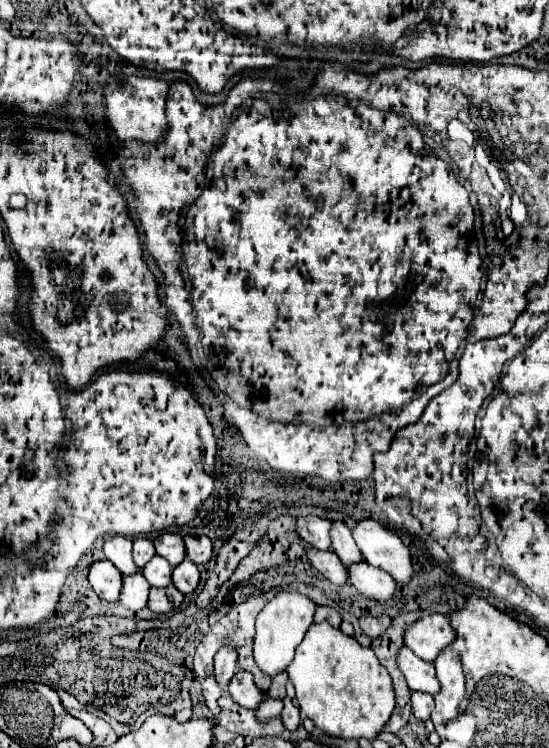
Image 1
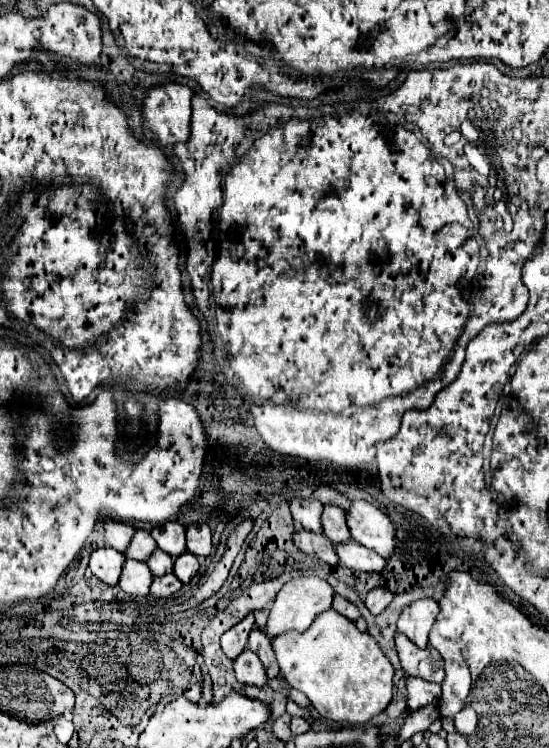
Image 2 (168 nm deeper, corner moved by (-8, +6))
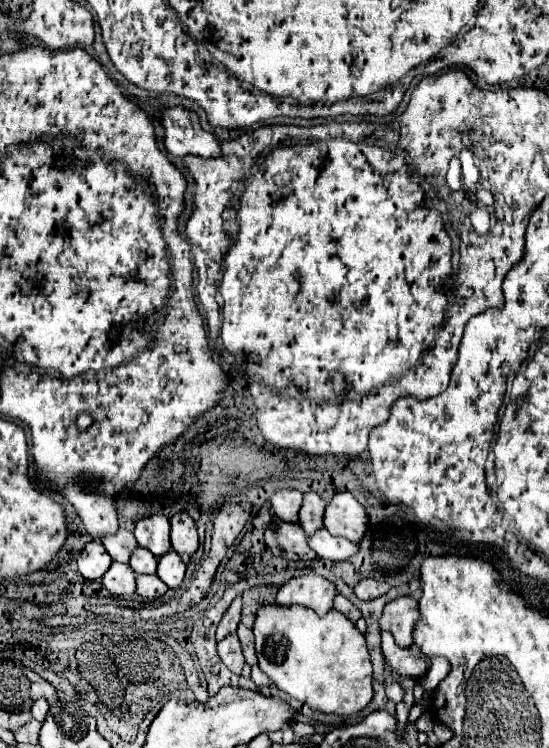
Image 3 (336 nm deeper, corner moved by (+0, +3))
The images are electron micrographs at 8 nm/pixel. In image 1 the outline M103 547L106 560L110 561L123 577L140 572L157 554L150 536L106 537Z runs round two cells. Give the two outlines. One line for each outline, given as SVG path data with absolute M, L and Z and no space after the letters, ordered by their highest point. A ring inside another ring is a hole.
M121 535L106 537L103 547L106 560L110 561L122 573L123 577L140 572L138 566L134 563L133 538Z
M137 536L133 538L133 558L138 569L144 569L144 566L156 555L154 543L150 536Z

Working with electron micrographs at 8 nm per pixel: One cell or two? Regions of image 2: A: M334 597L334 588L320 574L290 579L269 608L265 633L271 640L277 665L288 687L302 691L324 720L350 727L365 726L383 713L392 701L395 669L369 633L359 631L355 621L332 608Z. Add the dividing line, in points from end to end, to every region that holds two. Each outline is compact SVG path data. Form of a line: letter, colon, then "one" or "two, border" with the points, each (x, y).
A: two, border (332, 609), (320, 612), (304, 630), (292, 629), (280, 632), (271, 640)

